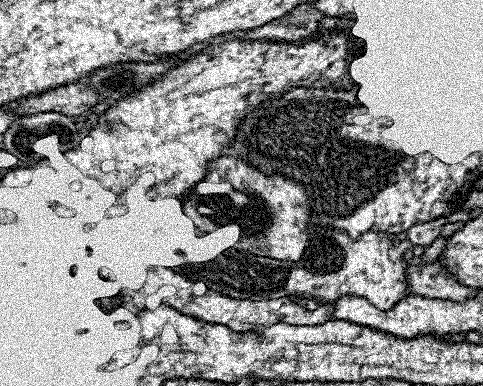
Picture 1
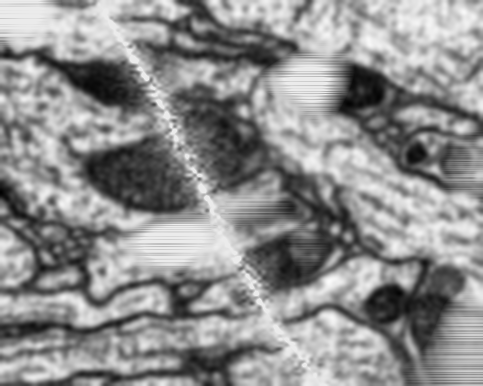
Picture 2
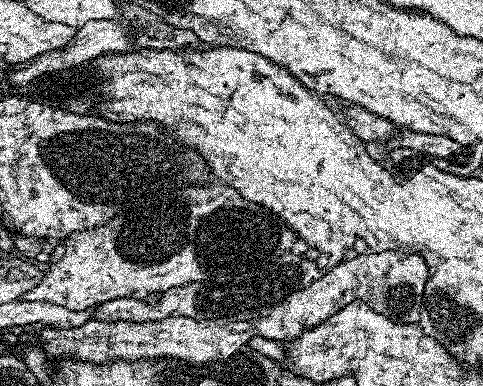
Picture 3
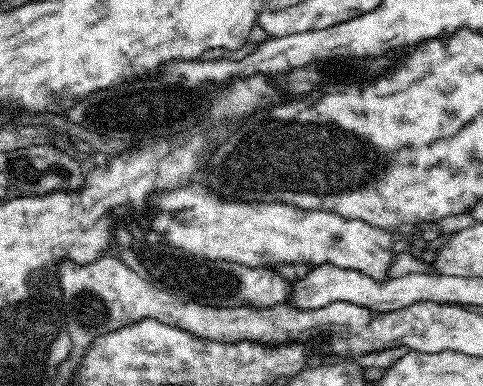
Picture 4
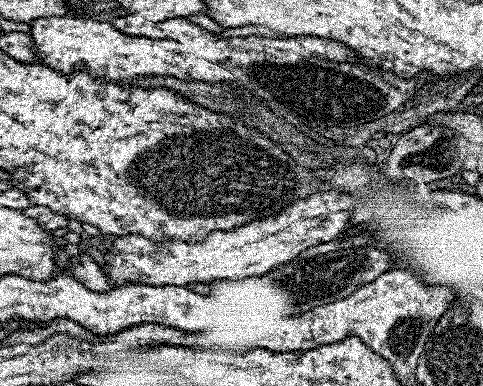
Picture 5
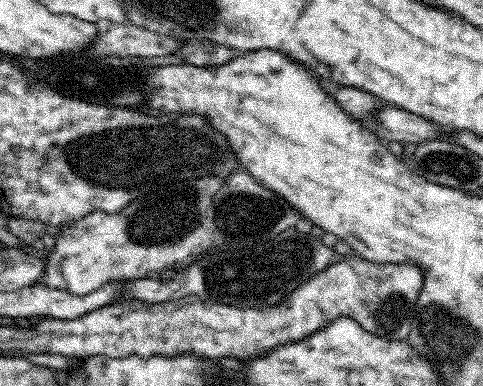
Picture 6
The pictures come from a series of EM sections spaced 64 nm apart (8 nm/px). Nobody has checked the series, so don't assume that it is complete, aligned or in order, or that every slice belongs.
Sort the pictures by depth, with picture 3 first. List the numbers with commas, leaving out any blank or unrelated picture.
3, 6, 1, 2, 4, 5

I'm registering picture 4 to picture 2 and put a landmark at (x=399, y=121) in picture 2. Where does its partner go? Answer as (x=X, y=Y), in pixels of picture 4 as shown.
(x=74, y=138)

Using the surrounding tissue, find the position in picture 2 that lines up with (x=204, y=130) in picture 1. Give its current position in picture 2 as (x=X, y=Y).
(x=276, y=144)

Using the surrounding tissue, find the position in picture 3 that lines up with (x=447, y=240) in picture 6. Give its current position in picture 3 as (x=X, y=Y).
(x=451, y=228)

